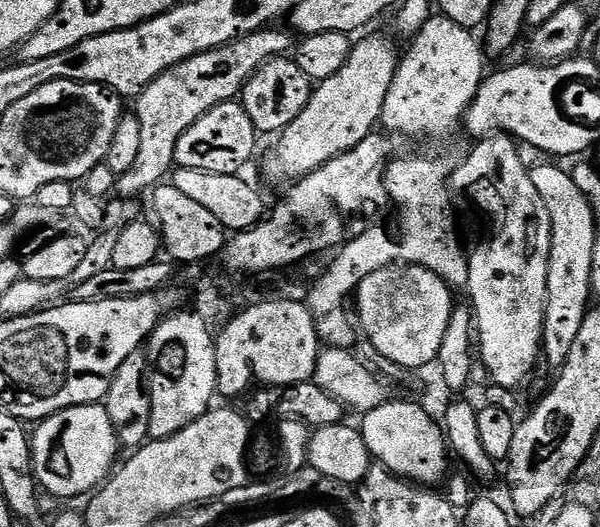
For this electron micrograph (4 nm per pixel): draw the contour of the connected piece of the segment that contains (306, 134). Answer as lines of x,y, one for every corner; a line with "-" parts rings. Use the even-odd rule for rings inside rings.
365,37
354,44
347,63
331,79
320,82
307,107
287,128
281,130
269,149
261,169
273,185
288,187
313,173
323,163
351,152
378,128
387,91
397,74
399,49
385,37

